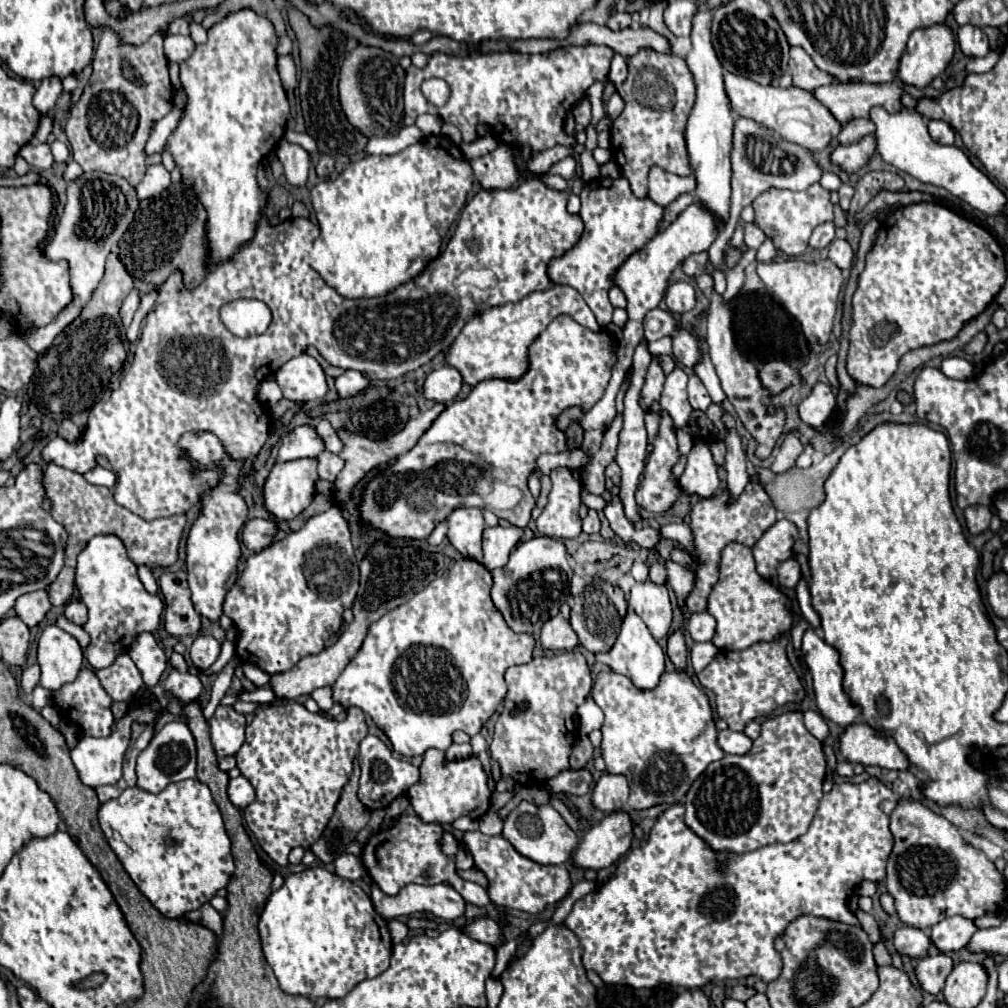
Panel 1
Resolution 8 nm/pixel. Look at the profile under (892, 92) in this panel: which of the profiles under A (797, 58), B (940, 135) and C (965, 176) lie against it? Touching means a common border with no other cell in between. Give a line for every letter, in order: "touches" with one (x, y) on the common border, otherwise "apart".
A: touches (824, 85)
B: apart
C: touches (884, 108)

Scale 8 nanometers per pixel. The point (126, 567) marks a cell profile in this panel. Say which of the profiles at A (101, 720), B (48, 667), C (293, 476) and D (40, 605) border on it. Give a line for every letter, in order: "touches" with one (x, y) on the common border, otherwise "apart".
A: touches (90, 667)
B: touches (83, 657)
C: apart
D: apart

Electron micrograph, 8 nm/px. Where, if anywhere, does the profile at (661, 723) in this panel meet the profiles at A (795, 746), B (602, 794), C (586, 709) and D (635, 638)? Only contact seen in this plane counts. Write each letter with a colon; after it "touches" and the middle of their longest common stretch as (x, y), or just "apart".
A: touches (699, 776)
B: touches (628, 784)
C: touches (600, 708)
D: touches (632, 681)

